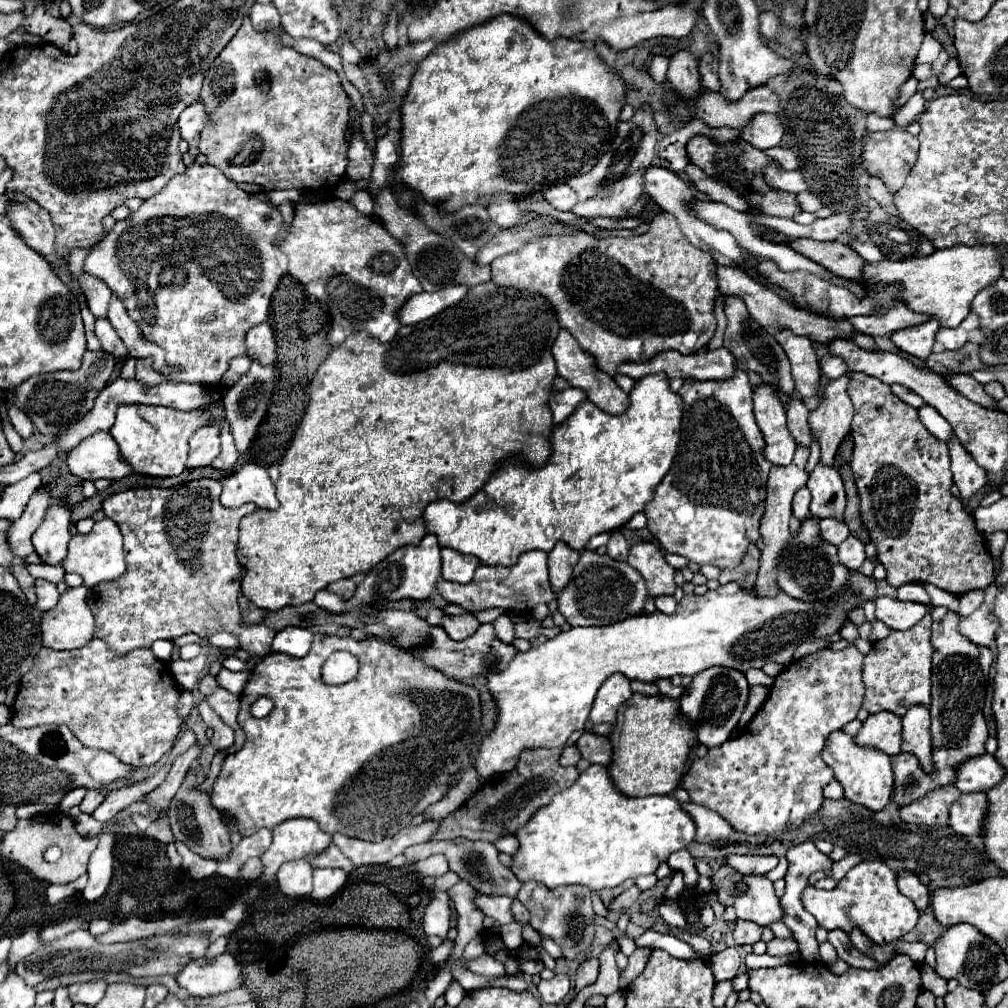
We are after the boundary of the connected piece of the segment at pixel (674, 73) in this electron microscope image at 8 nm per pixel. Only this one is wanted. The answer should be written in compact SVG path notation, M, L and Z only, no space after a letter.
M677 51L669 61L667 81L671 83L671 89L679 93L679 97L695 97L701 91L699 73L697 73L697 57L691 51Z

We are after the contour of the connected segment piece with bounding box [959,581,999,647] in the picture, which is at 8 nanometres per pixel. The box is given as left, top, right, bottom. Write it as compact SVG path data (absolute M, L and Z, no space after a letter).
M993 581L991 587L987 589L987 601L975 613L967 617L959 617L959 633L977 645L989 647L995 639L995 631L999 627L999 621L991 613L995 595L997 595L997 583Z

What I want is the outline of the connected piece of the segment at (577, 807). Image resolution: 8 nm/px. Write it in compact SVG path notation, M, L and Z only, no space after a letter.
M591 765L579 775L571 789L565 789L519 829L519 851L511 871L521 879L535 879L551 889L561 885L583 885L591 891L617 887L627 879L651 875L675 851L695 839L695 821L675 797L627 797L623 795L605 765Z

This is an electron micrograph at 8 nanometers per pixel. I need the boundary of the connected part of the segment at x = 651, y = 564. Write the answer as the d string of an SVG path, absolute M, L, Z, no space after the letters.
M639 541L631 545L627 563L635 567L649 589L651 597L673 595L675 591L675 569L665 561L663 551L651 541Z

